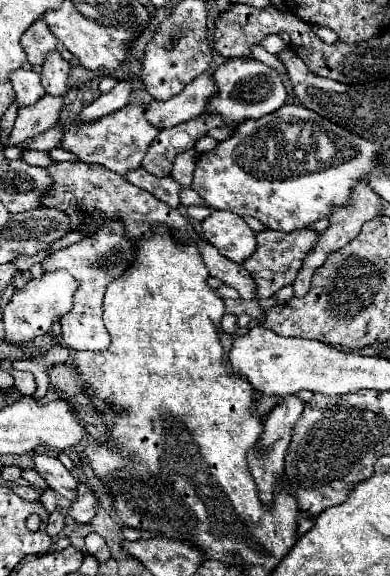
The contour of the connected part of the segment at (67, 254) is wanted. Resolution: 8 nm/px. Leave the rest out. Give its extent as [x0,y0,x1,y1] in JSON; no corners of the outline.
[41,220,137,350]

